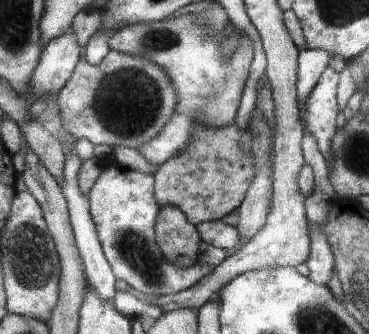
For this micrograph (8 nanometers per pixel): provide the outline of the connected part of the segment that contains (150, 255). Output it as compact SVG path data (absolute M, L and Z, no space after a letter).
M107 156L103 161L103 174L90 192L89 200L91 212L96 222L103 248L110 260L118 279L130 283L136 291L145 294L146 299L154 299L158 296L171 296L189 290L193 281L204 279L216 267L214 264L192 262L189 266L181 266L170 261L160 247L157 234L157 225L161 212L161 205L157 198L157 177L155 174L143 173L136 169L122 166L116 159Z

